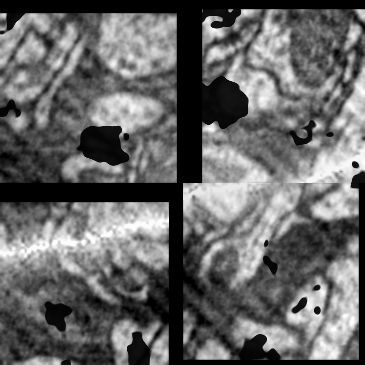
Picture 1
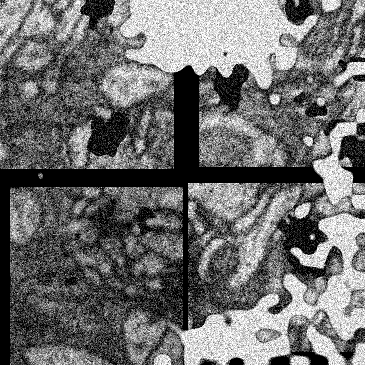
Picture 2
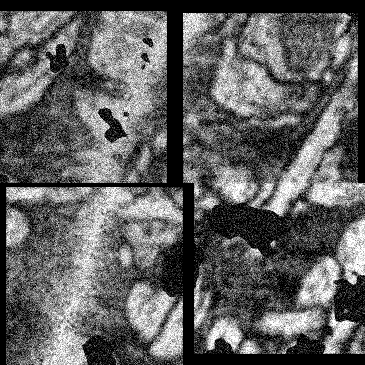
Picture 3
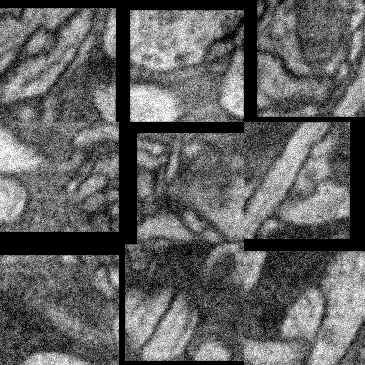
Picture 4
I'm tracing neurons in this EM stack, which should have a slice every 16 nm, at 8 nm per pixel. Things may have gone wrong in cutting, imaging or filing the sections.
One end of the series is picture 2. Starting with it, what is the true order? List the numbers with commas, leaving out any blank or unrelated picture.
2, 1, 4, 3

